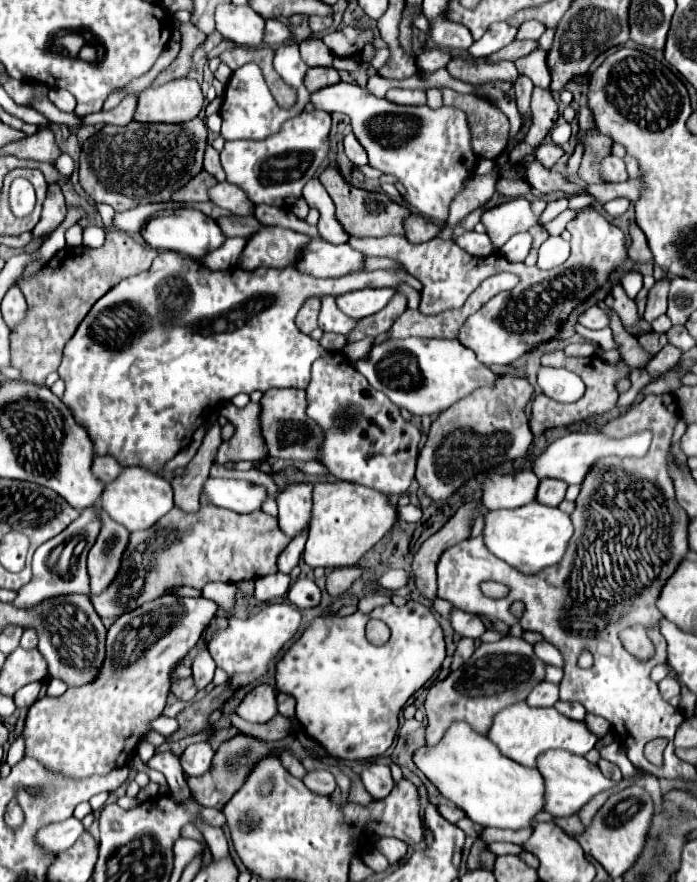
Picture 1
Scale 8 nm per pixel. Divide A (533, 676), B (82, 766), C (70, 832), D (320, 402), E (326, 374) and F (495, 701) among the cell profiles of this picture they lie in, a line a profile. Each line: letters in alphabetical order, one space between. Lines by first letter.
A F
B
C
D E

